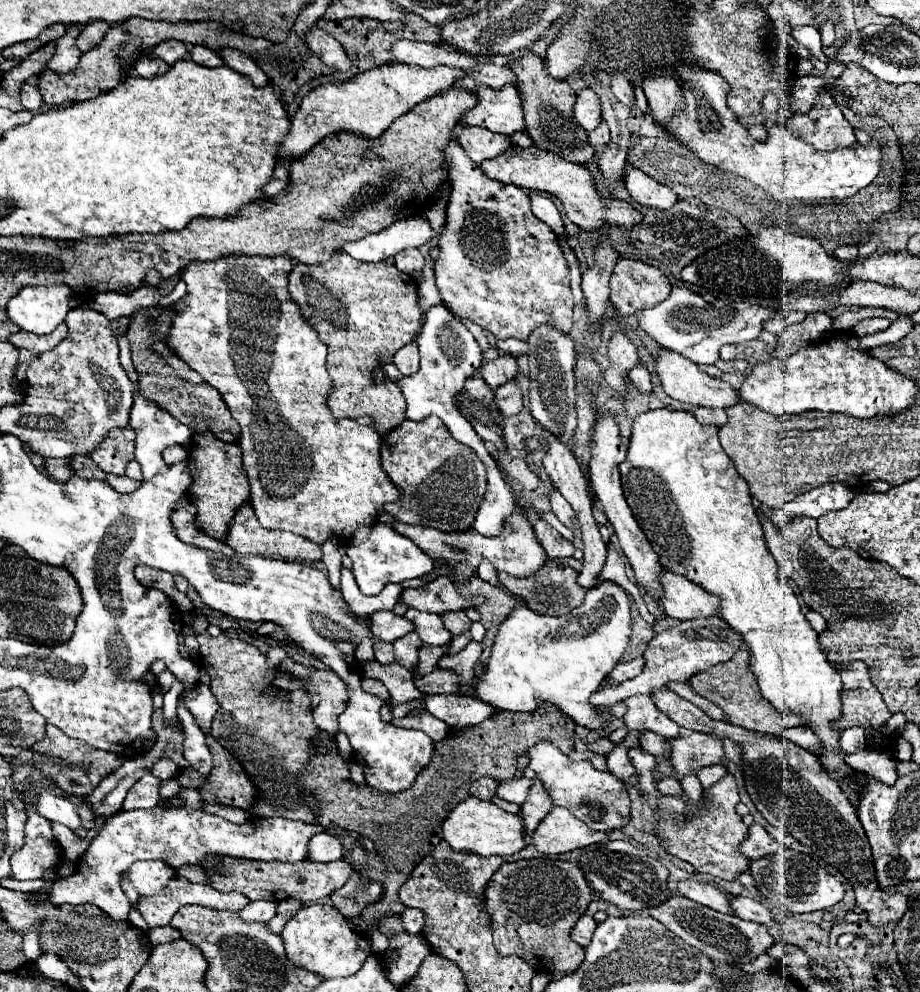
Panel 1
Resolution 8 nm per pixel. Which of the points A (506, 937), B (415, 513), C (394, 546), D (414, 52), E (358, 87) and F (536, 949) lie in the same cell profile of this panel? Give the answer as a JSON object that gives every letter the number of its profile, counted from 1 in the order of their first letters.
{"A":1,"B":2,"C":3,"D":4,"E":5,"F":1}

